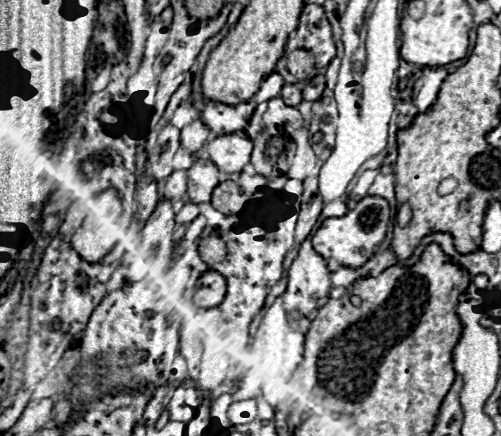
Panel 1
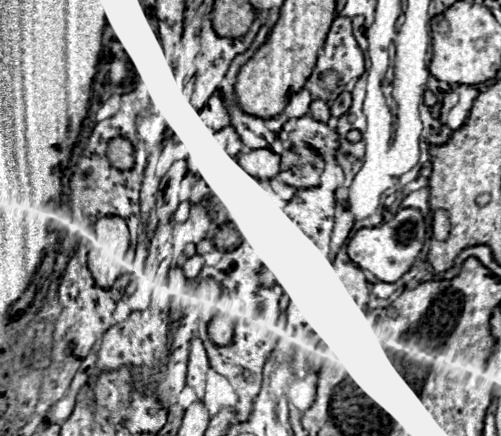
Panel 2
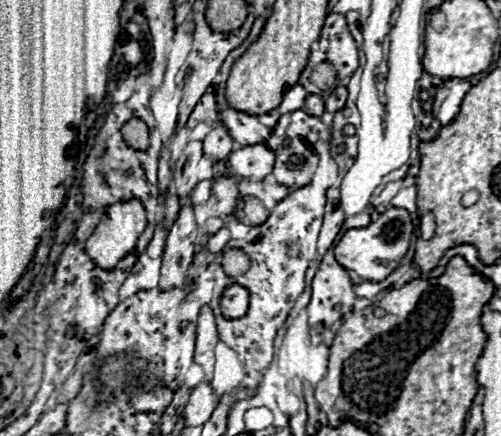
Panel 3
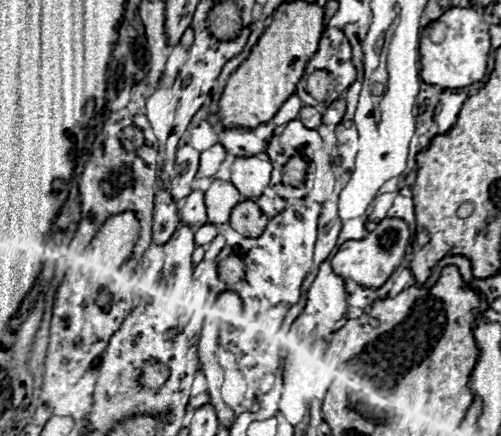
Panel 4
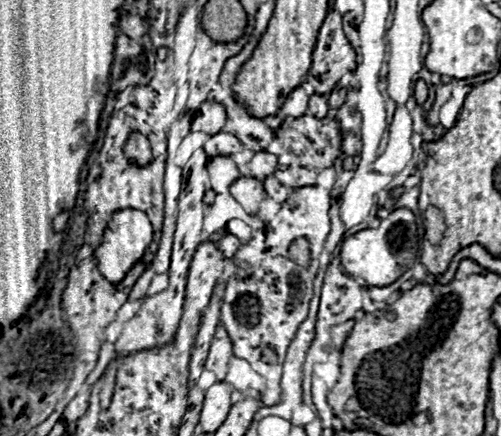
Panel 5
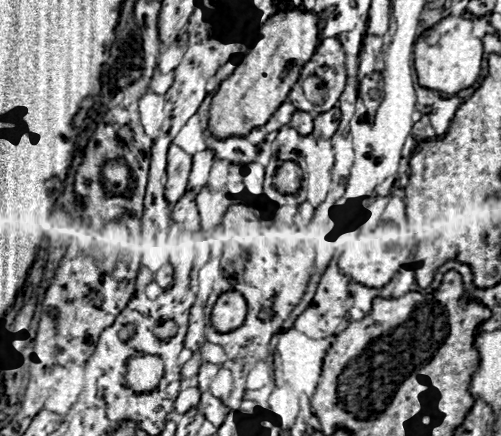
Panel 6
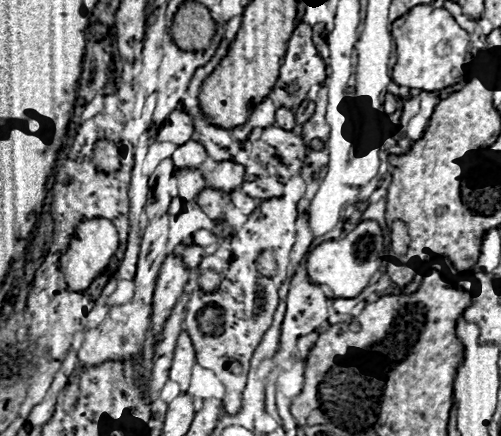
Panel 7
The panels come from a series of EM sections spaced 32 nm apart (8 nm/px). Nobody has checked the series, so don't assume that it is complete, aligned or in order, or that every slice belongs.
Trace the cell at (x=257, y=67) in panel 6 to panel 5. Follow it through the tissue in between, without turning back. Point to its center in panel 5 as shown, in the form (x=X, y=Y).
(x=281, y=63)

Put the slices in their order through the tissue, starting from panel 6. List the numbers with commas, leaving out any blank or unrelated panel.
6, 4, 1, 3, 2, 7, 5

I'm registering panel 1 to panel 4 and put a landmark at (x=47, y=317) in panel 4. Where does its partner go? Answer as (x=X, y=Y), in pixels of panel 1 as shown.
(x=25, y=300)

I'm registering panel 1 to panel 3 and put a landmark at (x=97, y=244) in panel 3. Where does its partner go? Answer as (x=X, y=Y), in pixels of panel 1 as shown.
(x=83, y=237)

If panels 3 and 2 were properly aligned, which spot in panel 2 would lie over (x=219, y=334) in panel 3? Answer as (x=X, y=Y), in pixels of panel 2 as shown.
(x=209, y=360)

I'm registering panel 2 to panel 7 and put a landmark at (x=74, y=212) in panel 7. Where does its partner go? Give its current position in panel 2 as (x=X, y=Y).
(x=91, y=207)

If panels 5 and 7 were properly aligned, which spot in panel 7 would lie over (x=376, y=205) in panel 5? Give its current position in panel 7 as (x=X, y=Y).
(x=342, y=216)

